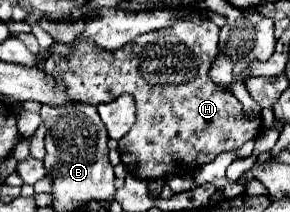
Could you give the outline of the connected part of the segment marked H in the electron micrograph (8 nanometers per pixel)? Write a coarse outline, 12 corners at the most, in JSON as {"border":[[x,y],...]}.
{"border":[[179,22],[45,74],[79,102],[131,94],[121,162],[193,176],[261,134],[211,82],[219,28]]}

